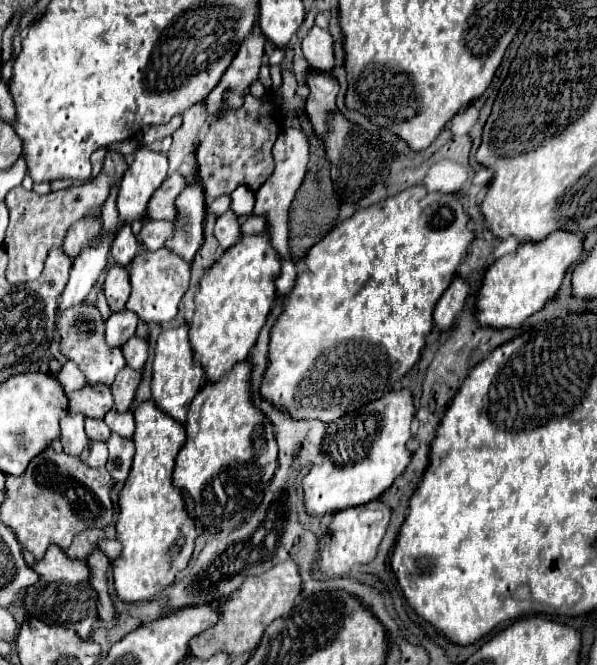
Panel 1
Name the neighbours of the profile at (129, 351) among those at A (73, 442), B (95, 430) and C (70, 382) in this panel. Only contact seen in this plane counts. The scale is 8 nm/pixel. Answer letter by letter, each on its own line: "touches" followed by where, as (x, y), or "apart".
A: apart
B: apart
C: apart

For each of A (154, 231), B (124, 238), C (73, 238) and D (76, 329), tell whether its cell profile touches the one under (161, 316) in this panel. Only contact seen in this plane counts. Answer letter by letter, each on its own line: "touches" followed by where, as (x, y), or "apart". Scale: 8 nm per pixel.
A: touches (154, 250)
B: touches (133, 259)
C: apart
D: apart

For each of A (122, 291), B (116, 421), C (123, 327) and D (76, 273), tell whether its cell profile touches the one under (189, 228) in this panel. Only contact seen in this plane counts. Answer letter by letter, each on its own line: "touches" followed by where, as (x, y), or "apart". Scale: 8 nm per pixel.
A: apart
B: apart
C: apart
D: apart

